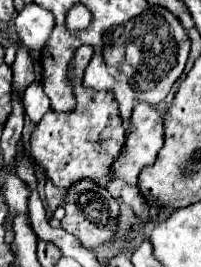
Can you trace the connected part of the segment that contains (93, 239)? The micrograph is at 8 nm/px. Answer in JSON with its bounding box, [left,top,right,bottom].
[64,178,120,250]

